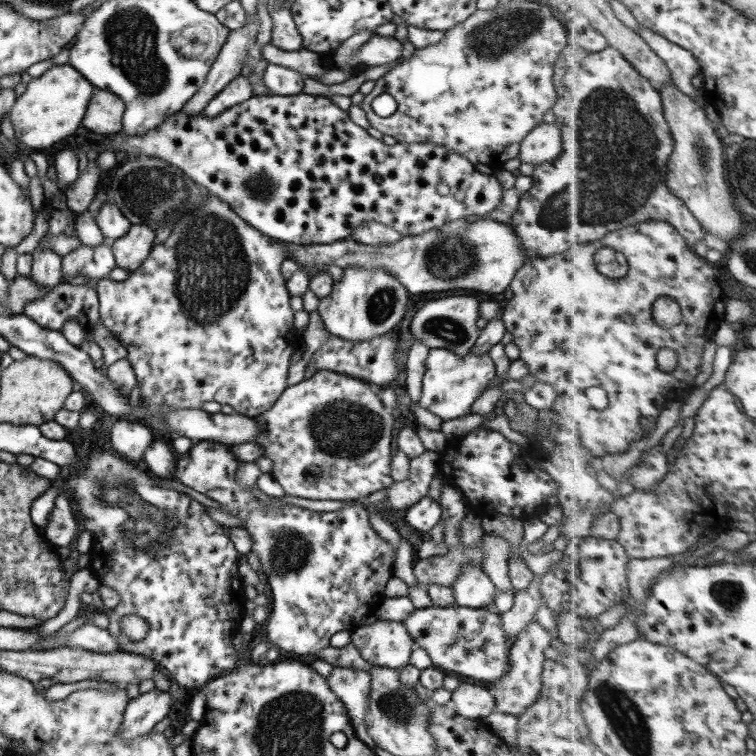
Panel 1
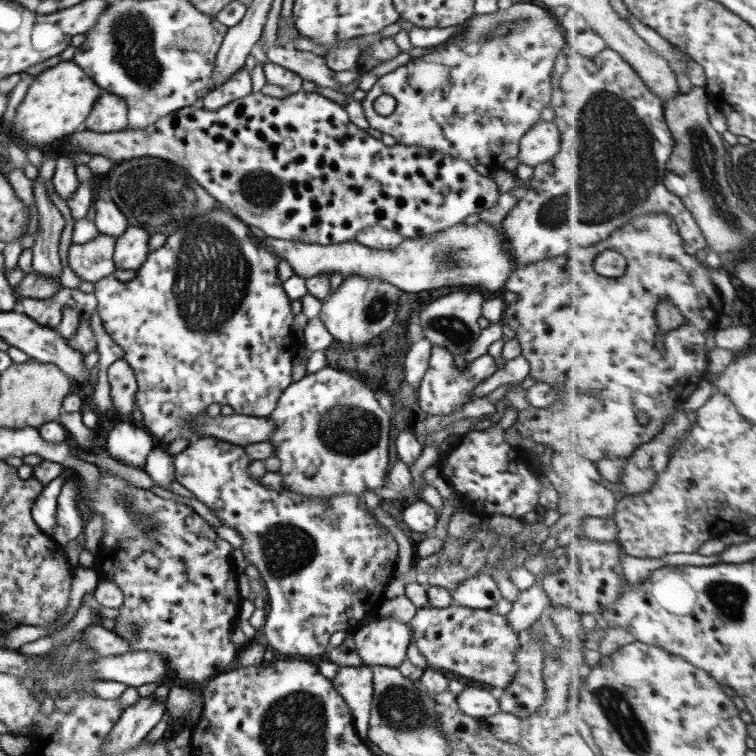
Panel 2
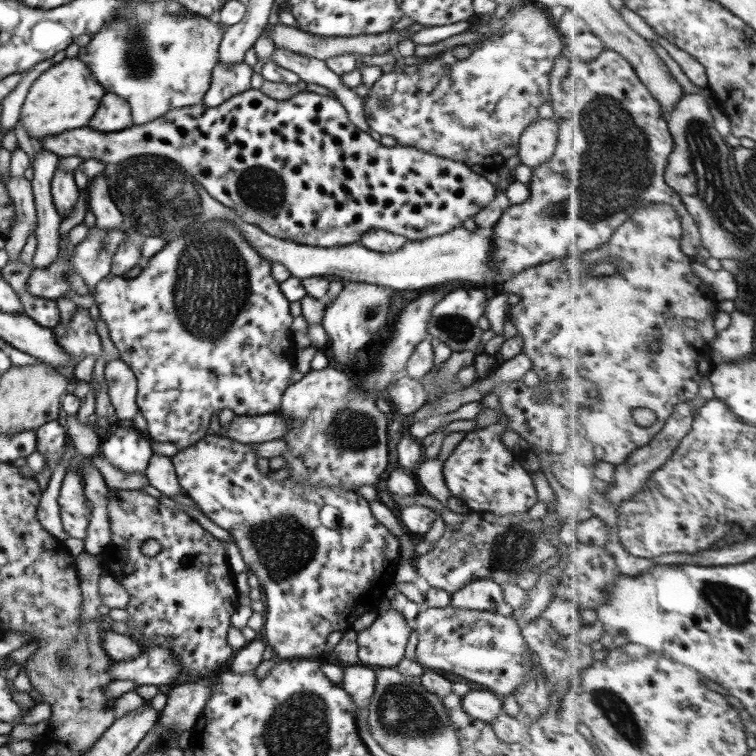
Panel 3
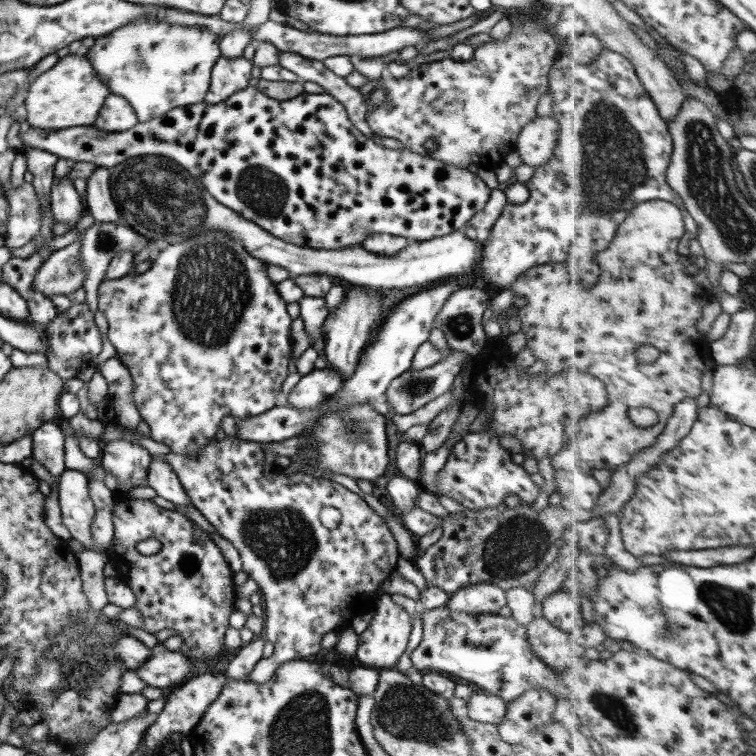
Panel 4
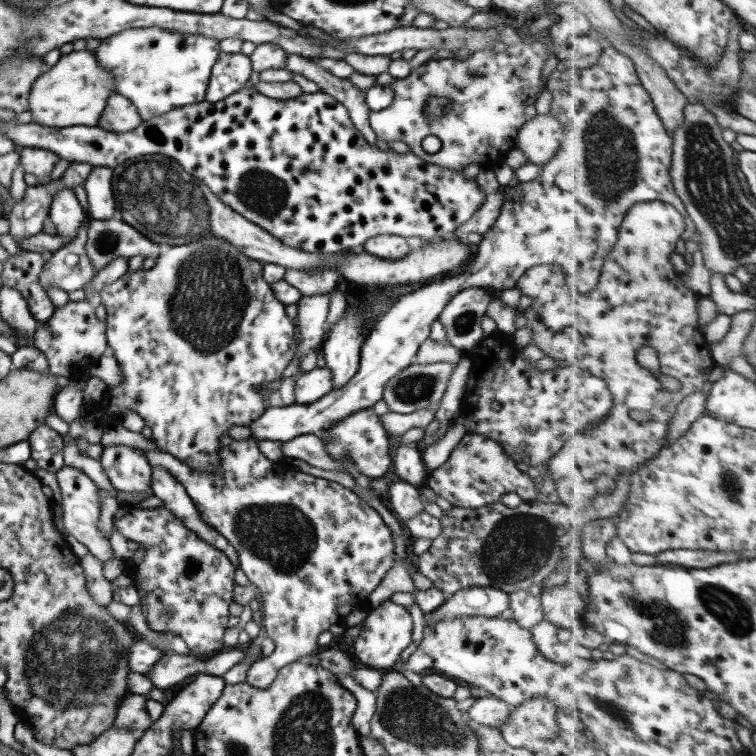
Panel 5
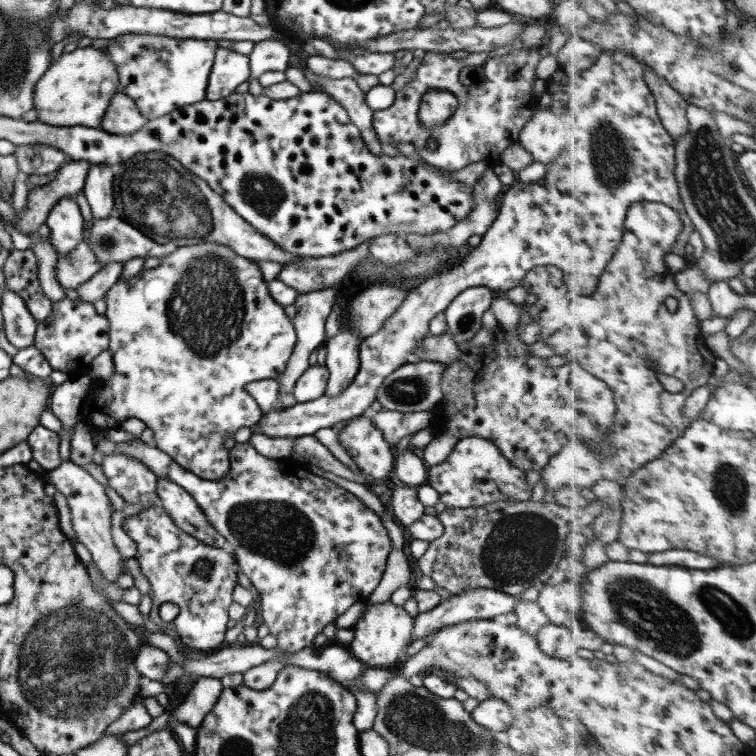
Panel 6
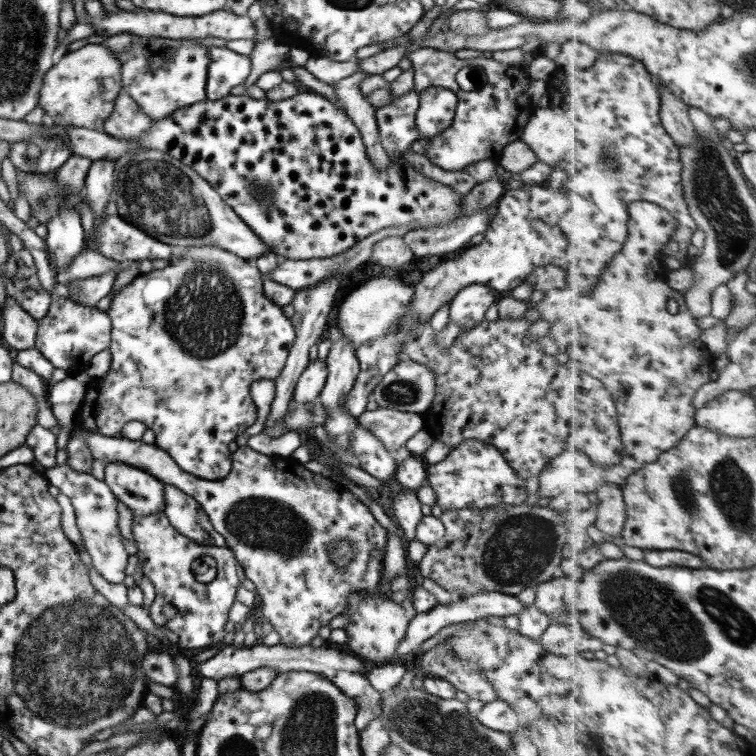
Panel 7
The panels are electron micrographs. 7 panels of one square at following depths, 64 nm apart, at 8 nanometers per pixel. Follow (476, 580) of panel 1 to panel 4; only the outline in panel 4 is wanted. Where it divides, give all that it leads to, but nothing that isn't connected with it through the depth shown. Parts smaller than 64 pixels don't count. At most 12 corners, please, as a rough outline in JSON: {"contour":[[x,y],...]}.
{"contour":[[474,584],[454,592],[450,612],[498,615],[505,590]]}

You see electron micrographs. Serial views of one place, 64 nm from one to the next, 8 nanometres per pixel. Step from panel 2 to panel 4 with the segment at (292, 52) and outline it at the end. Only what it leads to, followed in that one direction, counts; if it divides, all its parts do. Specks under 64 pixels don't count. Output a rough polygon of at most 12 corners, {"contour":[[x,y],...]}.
{"contour":[[281,52],[279,64],[321,86],[354,127],[372,138],[368,100],[323,61]]}

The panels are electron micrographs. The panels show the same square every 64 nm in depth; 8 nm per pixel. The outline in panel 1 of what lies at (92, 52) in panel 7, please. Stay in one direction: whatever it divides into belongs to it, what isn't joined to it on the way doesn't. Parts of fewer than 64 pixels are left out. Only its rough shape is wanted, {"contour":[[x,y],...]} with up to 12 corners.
{"contour":[[72,65],[30,81],[9,113],[41,151],[76,134],[95,87]]}

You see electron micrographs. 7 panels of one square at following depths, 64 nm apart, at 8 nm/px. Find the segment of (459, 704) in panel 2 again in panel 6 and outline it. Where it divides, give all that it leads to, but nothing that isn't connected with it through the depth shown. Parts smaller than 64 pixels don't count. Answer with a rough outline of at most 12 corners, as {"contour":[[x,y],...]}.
{"contour":[[492,696],[470,716],[502,736],[514,723],[508,703]]}

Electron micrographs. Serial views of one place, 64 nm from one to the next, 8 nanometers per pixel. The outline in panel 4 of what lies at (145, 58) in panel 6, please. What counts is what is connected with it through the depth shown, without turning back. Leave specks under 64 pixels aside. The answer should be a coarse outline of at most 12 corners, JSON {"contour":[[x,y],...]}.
{"contour":[[147,14],[83,50],[139,122],[202,103],[221,36]]}

